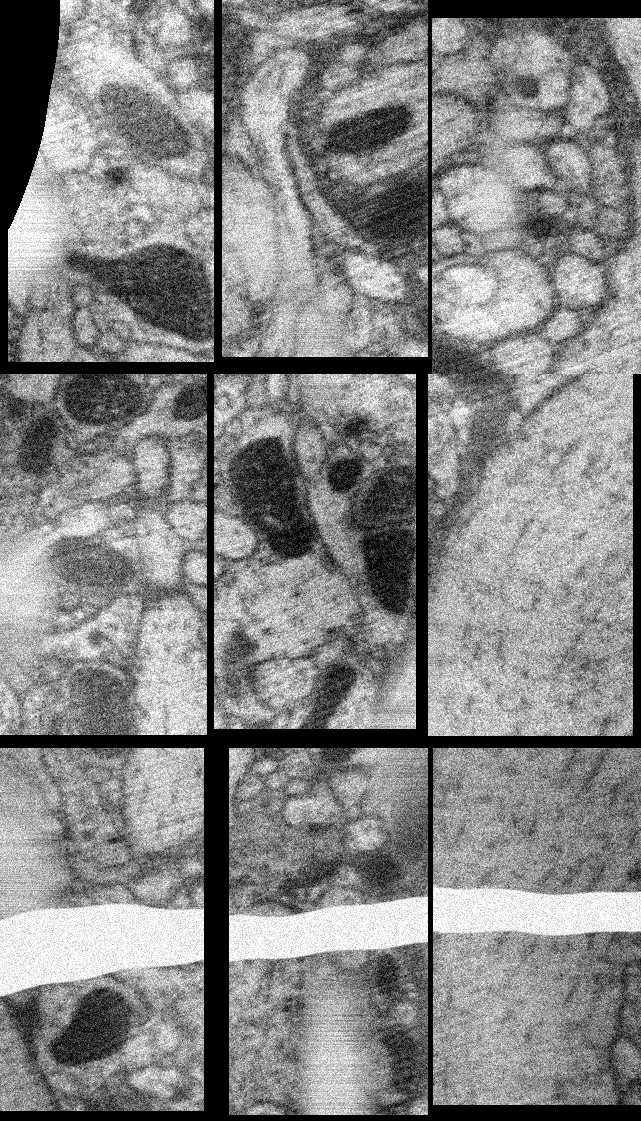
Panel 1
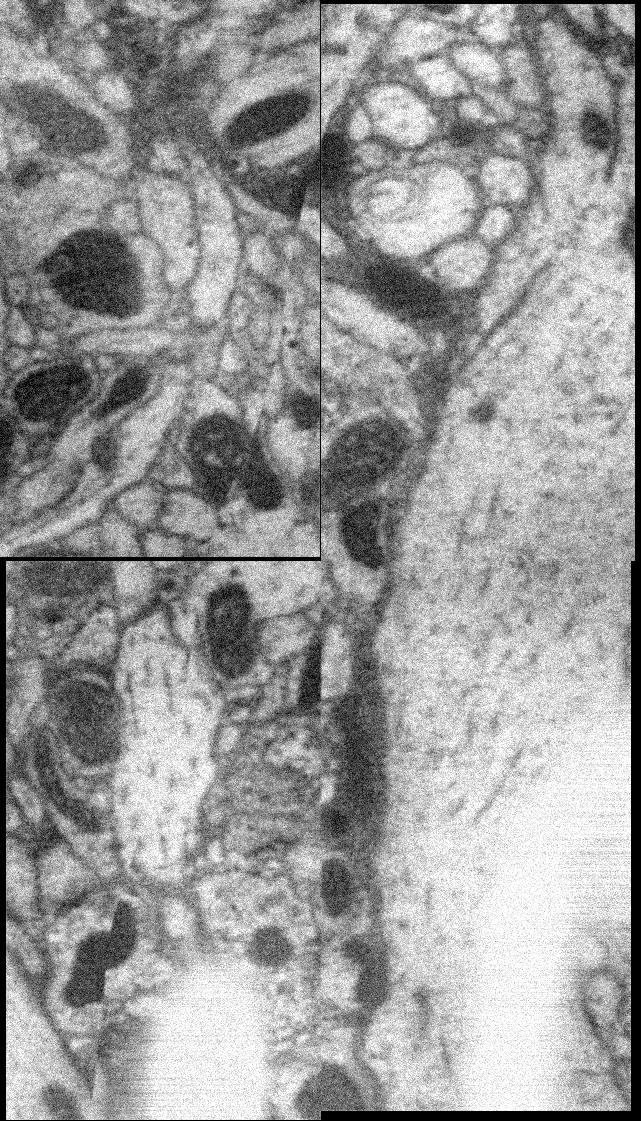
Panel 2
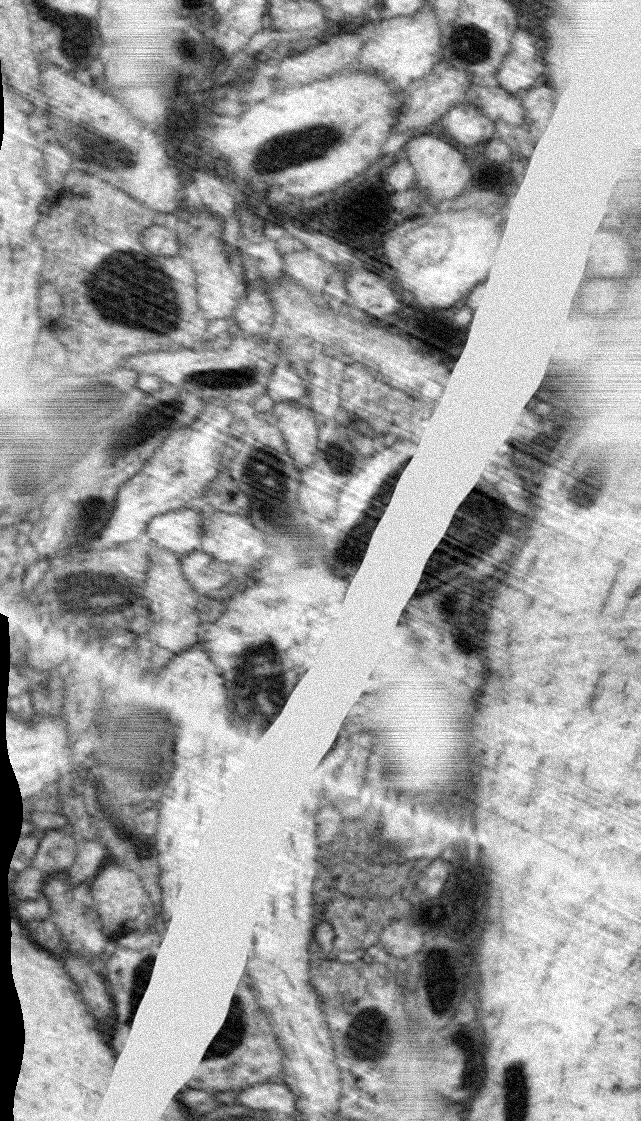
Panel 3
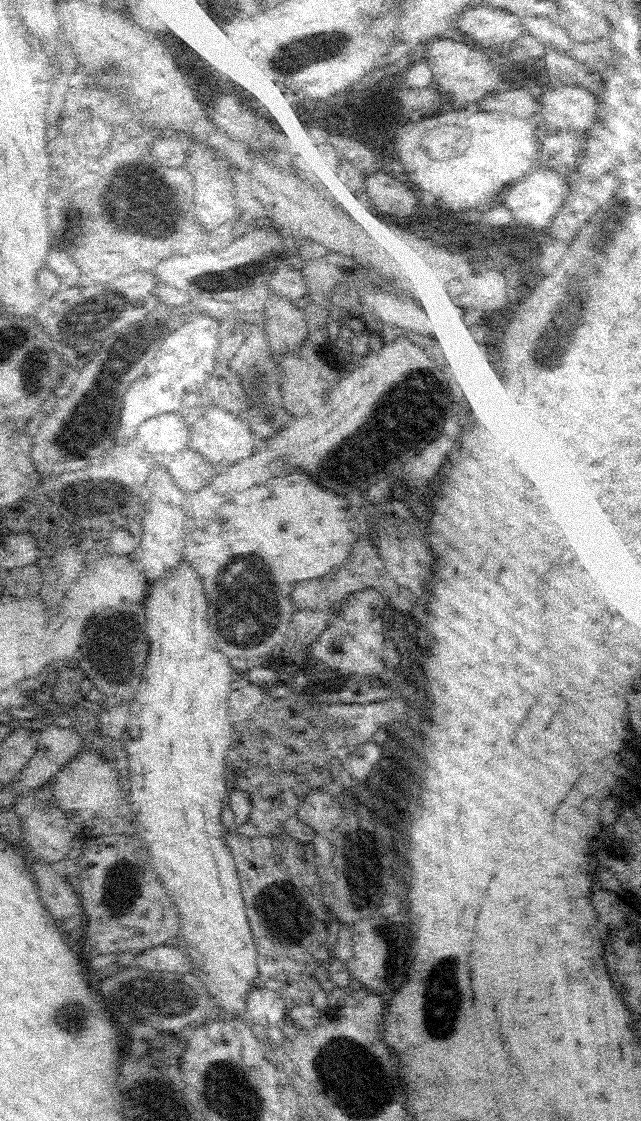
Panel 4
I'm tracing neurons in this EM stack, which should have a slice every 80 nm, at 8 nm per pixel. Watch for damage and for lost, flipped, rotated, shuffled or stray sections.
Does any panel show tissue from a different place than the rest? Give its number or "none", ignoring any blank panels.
none

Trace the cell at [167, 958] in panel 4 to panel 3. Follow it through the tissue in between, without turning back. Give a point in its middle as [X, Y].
[272, 1097]

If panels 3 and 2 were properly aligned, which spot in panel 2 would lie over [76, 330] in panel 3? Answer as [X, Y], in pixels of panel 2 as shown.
[47, 311]

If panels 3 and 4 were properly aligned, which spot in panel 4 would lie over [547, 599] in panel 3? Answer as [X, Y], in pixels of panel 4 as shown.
[484, 488]

